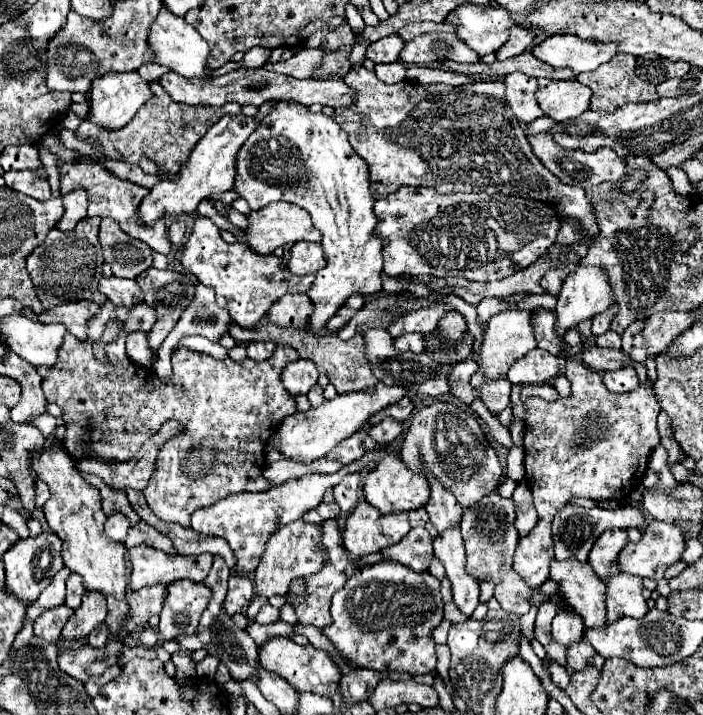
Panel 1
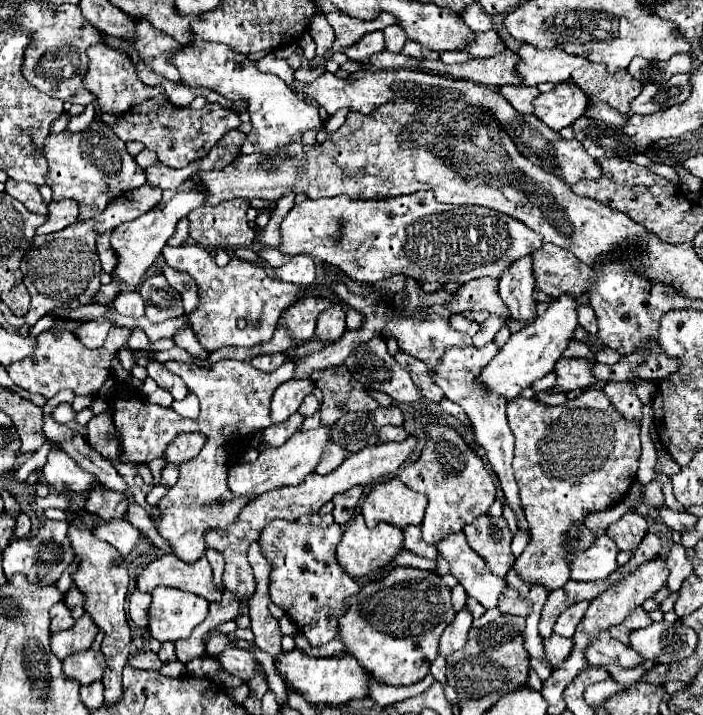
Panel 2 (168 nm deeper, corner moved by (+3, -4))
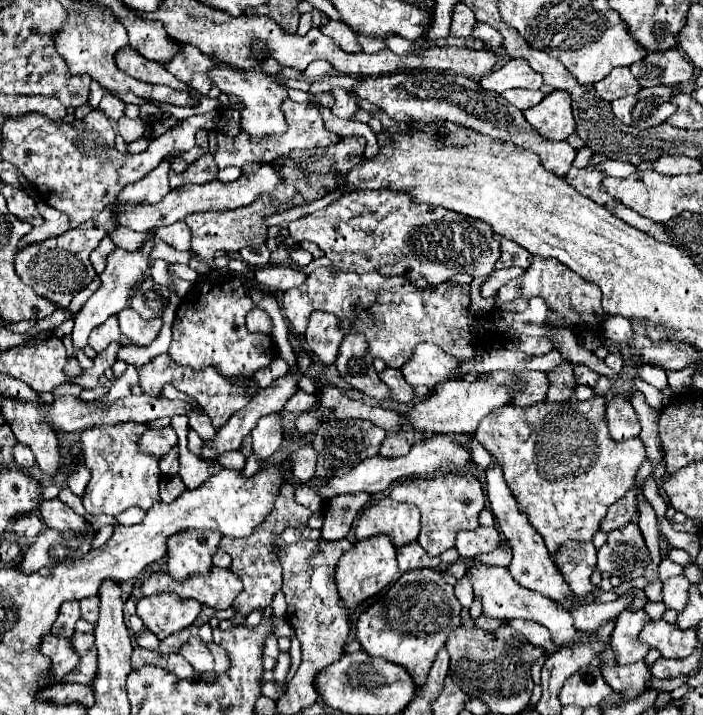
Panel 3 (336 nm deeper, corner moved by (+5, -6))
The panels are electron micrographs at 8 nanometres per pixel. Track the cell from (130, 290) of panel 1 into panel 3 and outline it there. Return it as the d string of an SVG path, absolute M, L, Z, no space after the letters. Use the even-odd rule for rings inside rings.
M132 307L122 309L122 313L118 313L118 321L120 321L120 331L134 343L134 345L150 345L160 327L152 327L150 321L144 321Z

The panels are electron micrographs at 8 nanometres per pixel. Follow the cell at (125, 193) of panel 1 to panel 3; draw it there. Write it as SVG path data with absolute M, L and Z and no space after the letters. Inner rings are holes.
M92 109L84 119L72 123L52 121L44 115L30 113L22 119L6 119L2 127L4 151L2 159L18 167L18 171L36 187L40 199L50 207L66 213L70 217L70 227L96 217L108 203L112 203L118 191L156 169L156 165L170 153L188 151L194 145L194 135L198 129L216 129L220 121L218 111L204 115L194 115L180 121L174 129L150 141L148 149L140 155L122 155L114 147L114 127L110 119Z

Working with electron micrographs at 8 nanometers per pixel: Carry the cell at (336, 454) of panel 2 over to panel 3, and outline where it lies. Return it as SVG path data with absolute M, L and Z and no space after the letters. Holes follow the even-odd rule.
M304 445L300 447L296 453L292 453L294 457L294 475L298 481L308 481L314 477L314 465L316 465L316 453L312 445Z

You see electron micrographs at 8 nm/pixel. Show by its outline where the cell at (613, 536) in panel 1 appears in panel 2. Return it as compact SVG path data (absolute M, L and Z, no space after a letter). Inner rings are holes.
M604 535L598 537L586 551L576 553L572 561L570 579L574 581L598 581L606 579L616 569L616 545Z

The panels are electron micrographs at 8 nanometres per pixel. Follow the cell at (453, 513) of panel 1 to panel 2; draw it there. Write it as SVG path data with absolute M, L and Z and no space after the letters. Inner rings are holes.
M464 533L448 535L448 539L438 543L436 549L450 563L450 571L458 577L470 597L474 597L484 609L498 607L498 599L504 591L504 579L488 571L486 561L468 547Z

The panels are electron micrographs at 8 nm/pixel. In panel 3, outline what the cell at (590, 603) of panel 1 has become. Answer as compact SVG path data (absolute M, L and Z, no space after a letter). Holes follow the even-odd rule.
M636 661L630 665L614 663L614 669L606 669L606 665L600 665L602 677L614 691L622 691L628 699L638 697L642 691L648 689L650 669L644 661Z

